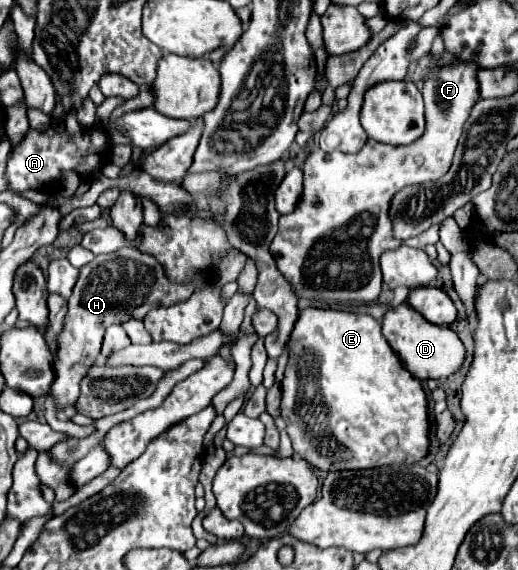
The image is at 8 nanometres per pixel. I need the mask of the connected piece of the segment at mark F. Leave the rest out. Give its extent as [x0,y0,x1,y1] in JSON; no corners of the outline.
[271,59,481,303]

